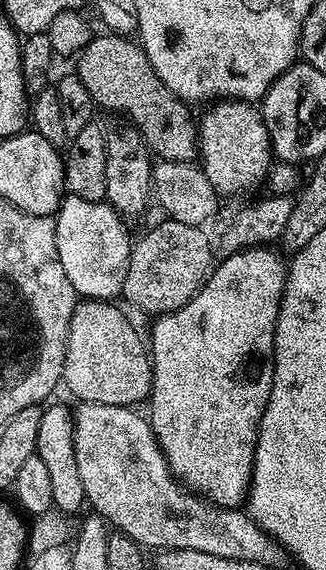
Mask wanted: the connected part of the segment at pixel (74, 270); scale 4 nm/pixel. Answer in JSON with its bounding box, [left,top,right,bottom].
[54,196,132,299]

